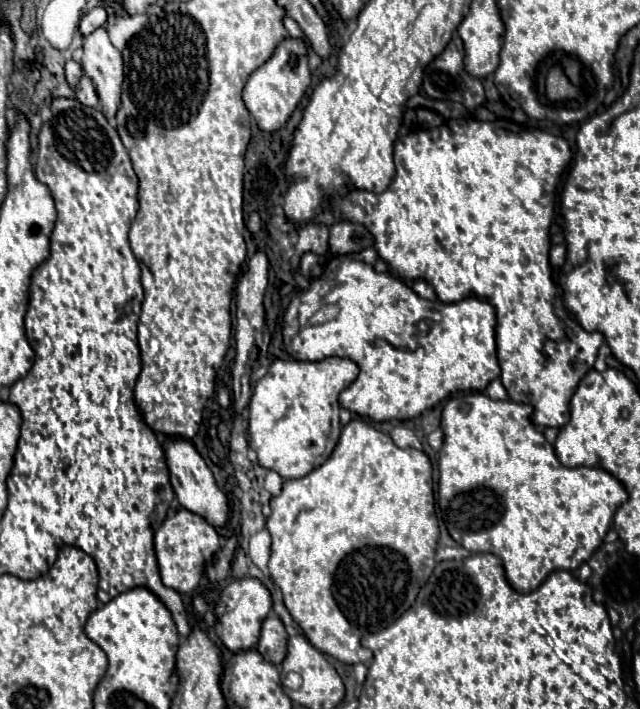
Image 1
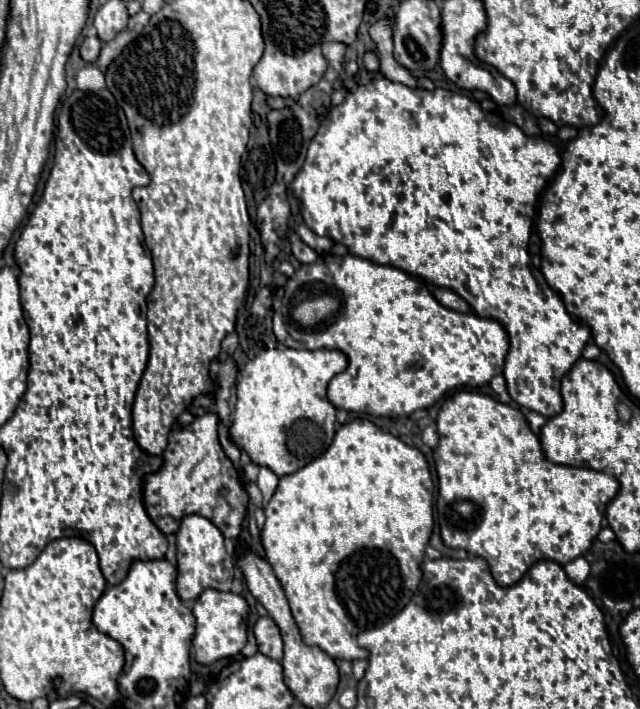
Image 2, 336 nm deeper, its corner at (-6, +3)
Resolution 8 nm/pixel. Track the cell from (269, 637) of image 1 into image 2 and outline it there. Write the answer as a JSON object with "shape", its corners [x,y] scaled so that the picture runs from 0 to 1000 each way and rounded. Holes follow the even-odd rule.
{"shape":[[[411,869],[402,874],[395,889],[398,889],[405,920],[427,931],[439,931],[442,928],[442,903],[439,903],[439,891],[433,880],[420,869]]]}

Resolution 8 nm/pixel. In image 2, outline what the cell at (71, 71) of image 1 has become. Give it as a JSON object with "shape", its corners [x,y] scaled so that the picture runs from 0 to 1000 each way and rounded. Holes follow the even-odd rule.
{"shape":[[[148,51],[133,54],[130,62],[127,62],[127,68],[123,68],[123,76],[127,76],[127,82],[133,87],[148,87],[152,79],[155,79],[155,73],[158,73],[158,56],[148,54]]]}

